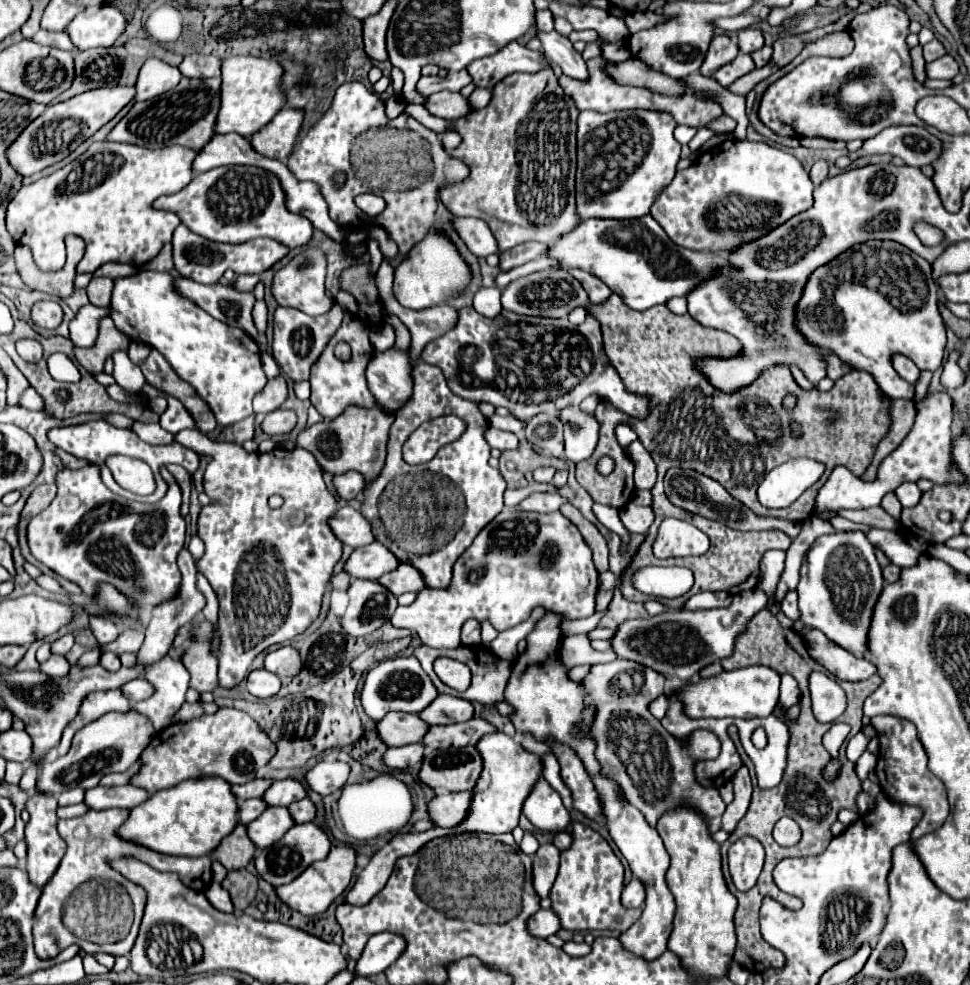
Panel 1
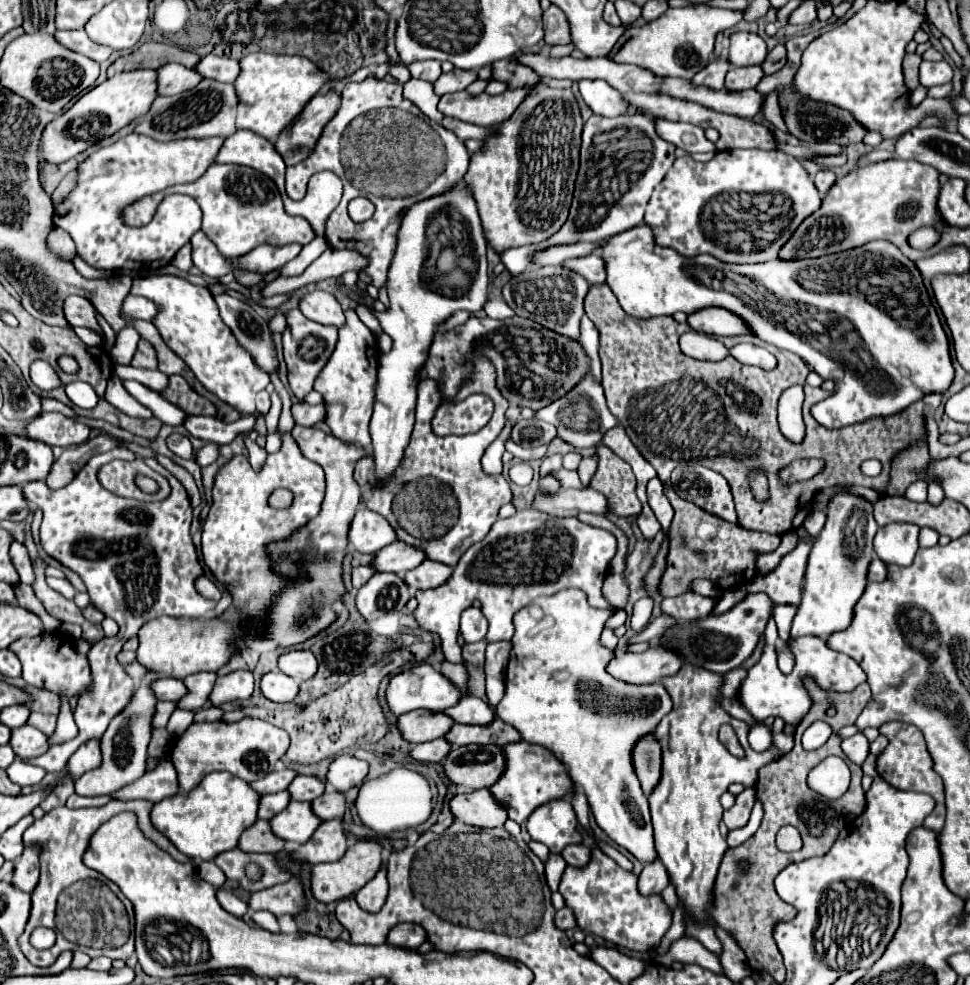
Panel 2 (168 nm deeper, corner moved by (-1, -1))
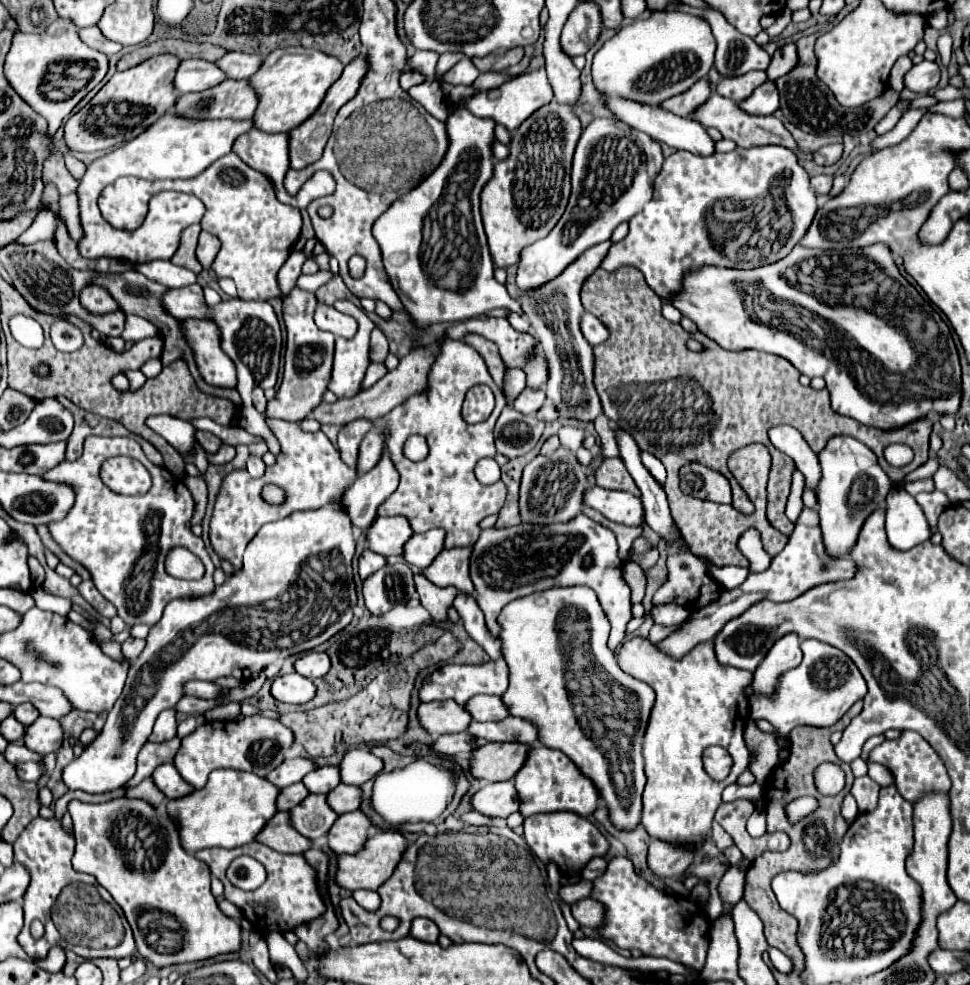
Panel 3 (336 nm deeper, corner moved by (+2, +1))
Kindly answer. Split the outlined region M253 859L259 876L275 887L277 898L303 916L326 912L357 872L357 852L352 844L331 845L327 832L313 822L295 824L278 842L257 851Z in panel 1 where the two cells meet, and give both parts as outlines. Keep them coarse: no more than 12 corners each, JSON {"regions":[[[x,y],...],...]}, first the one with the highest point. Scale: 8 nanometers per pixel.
{"regions":[[[313,822],[295,824],[257,851],[257,873],[289,884],[326,858],[331,840]],[[352,844],[331,845],[289,884],[282,903],[319,916],[357,872]]]}

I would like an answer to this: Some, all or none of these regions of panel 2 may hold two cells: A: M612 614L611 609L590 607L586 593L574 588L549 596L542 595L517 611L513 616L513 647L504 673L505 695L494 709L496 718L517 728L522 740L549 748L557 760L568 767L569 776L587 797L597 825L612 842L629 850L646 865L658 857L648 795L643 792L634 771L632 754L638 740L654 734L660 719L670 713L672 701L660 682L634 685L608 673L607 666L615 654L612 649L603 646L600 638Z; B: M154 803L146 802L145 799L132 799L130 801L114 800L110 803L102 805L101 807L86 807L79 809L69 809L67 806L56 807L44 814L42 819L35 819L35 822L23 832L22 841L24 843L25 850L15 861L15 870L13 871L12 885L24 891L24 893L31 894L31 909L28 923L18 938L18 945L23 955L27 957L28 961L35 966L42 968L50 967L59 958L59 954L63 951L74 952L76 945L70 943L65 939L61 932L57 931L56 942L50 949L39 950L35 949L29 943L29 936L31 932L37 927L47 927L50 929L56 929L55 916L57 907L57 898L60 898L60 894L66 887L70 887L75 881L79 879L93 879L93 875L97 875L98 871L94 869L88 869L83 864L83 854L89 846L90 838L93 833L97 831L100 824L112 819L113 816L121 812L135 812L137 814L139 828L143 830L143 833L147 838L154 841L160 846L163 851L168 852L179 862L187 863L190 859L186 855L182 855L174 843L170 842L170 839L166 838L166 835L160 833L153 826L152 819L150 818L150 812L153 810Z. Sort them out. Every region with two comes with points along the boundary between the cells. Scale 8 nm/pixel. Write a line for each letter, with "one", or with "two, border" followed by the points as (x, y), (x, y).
A: one
B: two, border (26, 848), (33, 846), (38, 849), (39, 876), (31, 894)

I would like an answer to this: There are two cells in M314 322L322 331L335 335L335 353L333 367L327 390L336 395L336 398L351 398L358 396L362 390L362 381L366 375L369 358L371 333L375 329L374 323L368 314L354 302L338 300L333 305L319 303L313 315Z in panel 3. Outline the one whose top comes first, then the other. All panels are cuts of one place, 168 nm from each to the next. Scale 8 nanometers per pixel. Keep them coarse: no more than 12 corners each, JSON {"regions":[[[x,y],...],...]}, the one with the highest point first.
{"regions":[[[338,300],[357,333],[335,340],[327,390],[336,398],[363,391],[375,326],[361,306]],[[319,303],[313,319],[317,327],[350,339],[357,333],[354,317],[333,305]]]}

